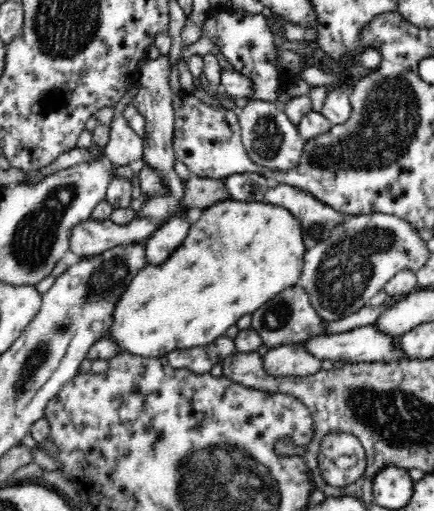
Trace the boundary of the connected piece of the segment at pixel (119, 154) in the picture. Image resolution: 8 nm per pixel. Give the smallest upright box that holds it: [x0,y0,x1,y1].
[103,109,143,169]

